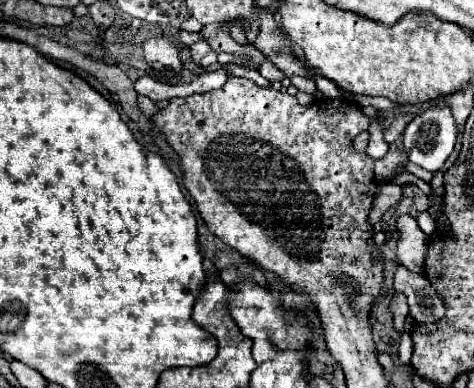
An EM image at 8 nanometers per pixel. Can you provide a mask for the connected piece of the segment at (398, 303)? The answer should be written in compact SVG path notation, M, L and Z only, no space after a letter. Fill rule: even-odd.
M395 293L390 302L390 310L392 310L392 314L394 314L394 330L396 330L398 334L404 334L404 322L406 322L406 318L410 316L406 296L402 293Z

